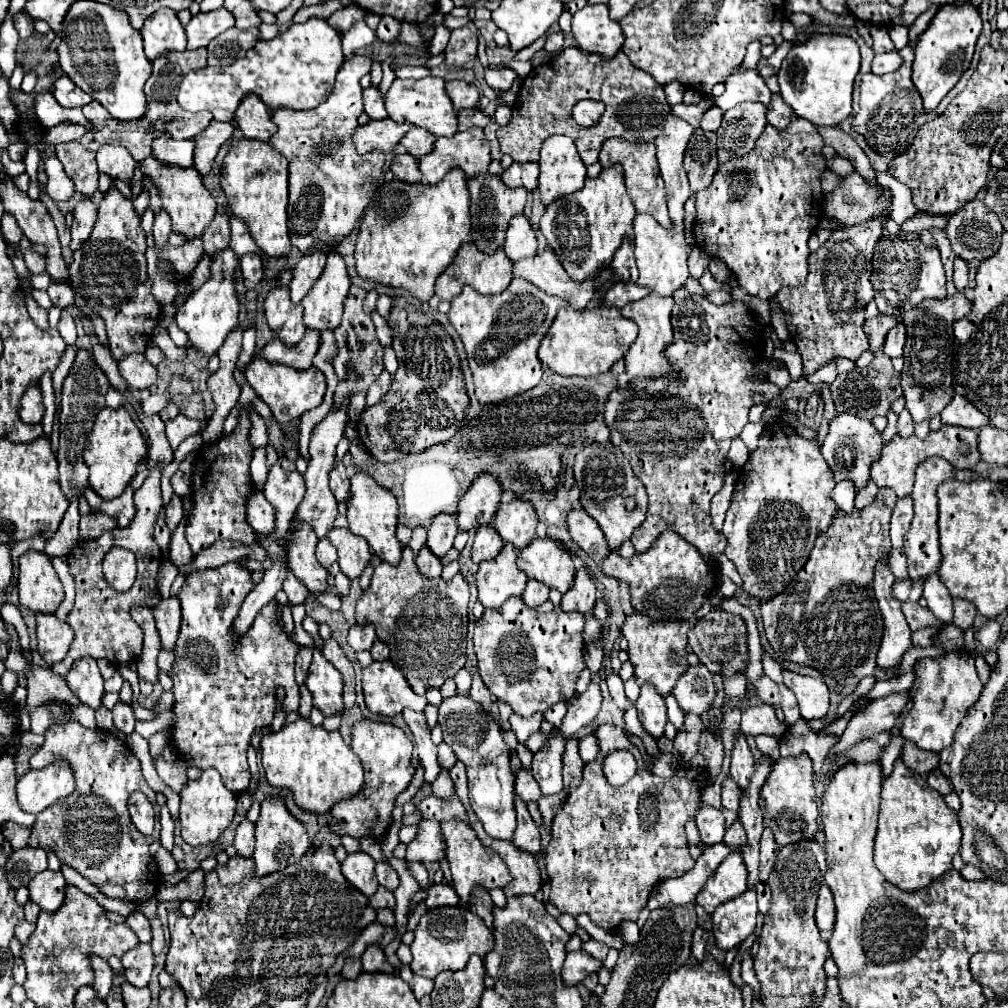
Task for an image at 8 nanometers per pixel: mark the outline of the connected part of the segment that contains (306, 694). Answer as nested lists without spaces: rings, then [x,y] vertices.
[[[300,687],[300,709],[298,713],[302,717],[308,717],[312,711],[312,701],[310,701],[310,691],[306,687]]]

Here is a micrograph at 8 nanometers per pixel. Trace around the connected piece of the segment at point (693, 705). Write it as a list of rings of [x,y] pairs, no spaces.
[[[704,665],[690,667],[688,673],[684,673],[678,679],[678,685],[674,687],[672,695],[676,697],[684,715],[688,713],[702,715],[712,707],[716,697],[716,685],[712,673]]]

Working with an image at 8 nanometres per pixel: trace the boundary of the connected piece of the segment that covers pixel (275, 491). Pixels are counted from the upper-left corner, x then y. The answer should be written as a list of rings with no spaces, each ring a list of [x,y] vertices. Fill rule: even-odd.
[[[280,457],[272,471],[268,473],[268,481],[264,485],[264,495],[276,509],[276,529],[278,533],[286,533],[294,519],[298,505],[304,499],[304,479],[296,471],[294,461]]]

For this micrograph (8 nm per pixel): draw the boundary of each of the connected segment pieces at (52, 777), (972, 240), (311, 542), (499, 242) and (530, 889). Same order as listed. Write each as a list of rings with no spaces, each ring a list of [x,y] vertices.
[[[50,763],[46,769],[30,769],[16,783],[16,799],[22,811],[38,815],[48,805],[66,799],[74,791],[74,773],[68,763]]]
[[[978,197],[948,217],[946,233],[952,249],[964,261],[984,261],[1000,247],[1004,227],[998,215],[990,211]]]
[[[298,529],[298,541],[294,541],[294,549],[290,549],[290,571],[308,587],[310,593],[326,593],[328,589],[328,571],[316,561],[316,555],[314,555],[314,549],[316,549],[316,543],[318,543],[318,537],[314,537],[314,531],[312,529]]]
[[[492,175],[476,177],[474,181],[468,181],[468,191],[470,191],[470,217],[472,217],[474,245],[482,253],[494,255],[498,249],[504,247],[504,237],[510,219],[524,213],[528,193],[524,189],[506,189],[506,185],[502,185],[502,179]]]
[[[470,809],[470,821],[474,823],[472,829],[476,831],[476,835],[480,837],[480,841],[494,849],[502,861],[508,865],[510,873],[512,873],[512,883],[506,885],[504,893],[506,897],[518,897],[518,895],[534,895],[540,889],[540,869],[536,865],[534,855],[530,853],[522,853],[518,847],[514,847],[510,841],[498,841],[492,839],[486,831],[484,831],[482,823],[476,819],[474,811]]]

